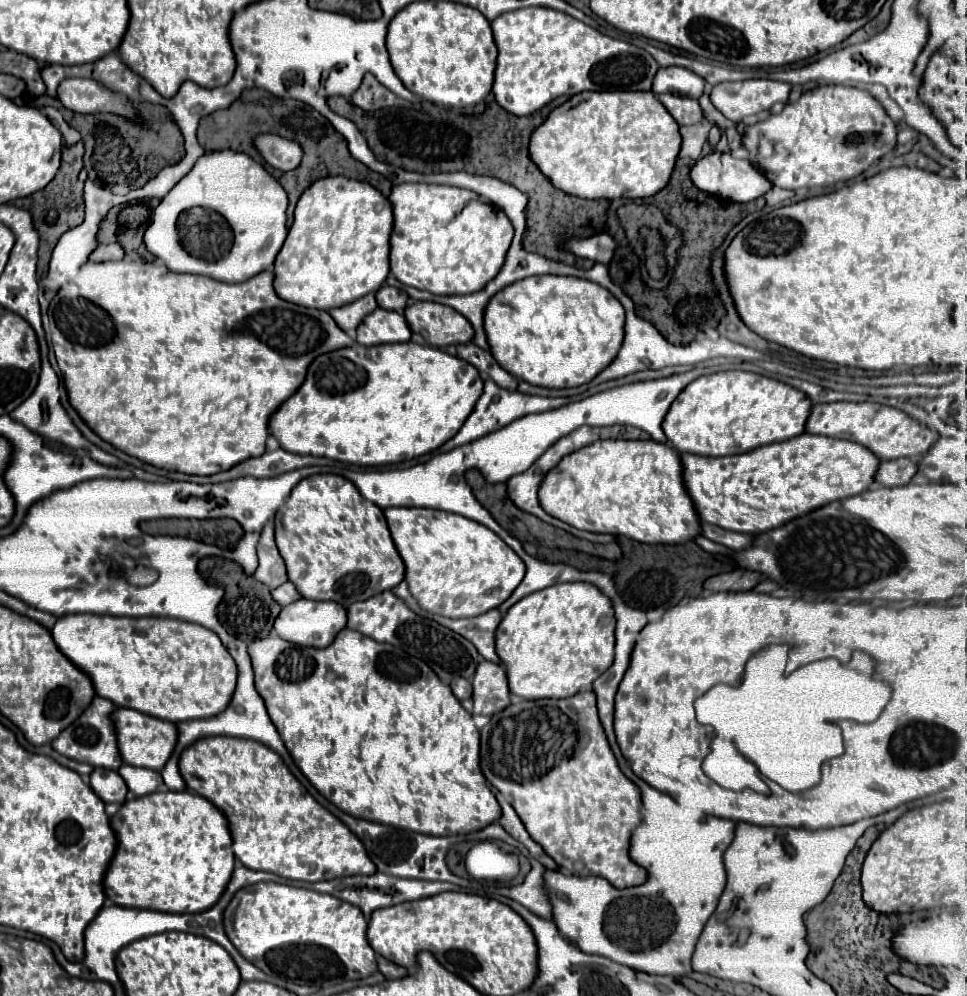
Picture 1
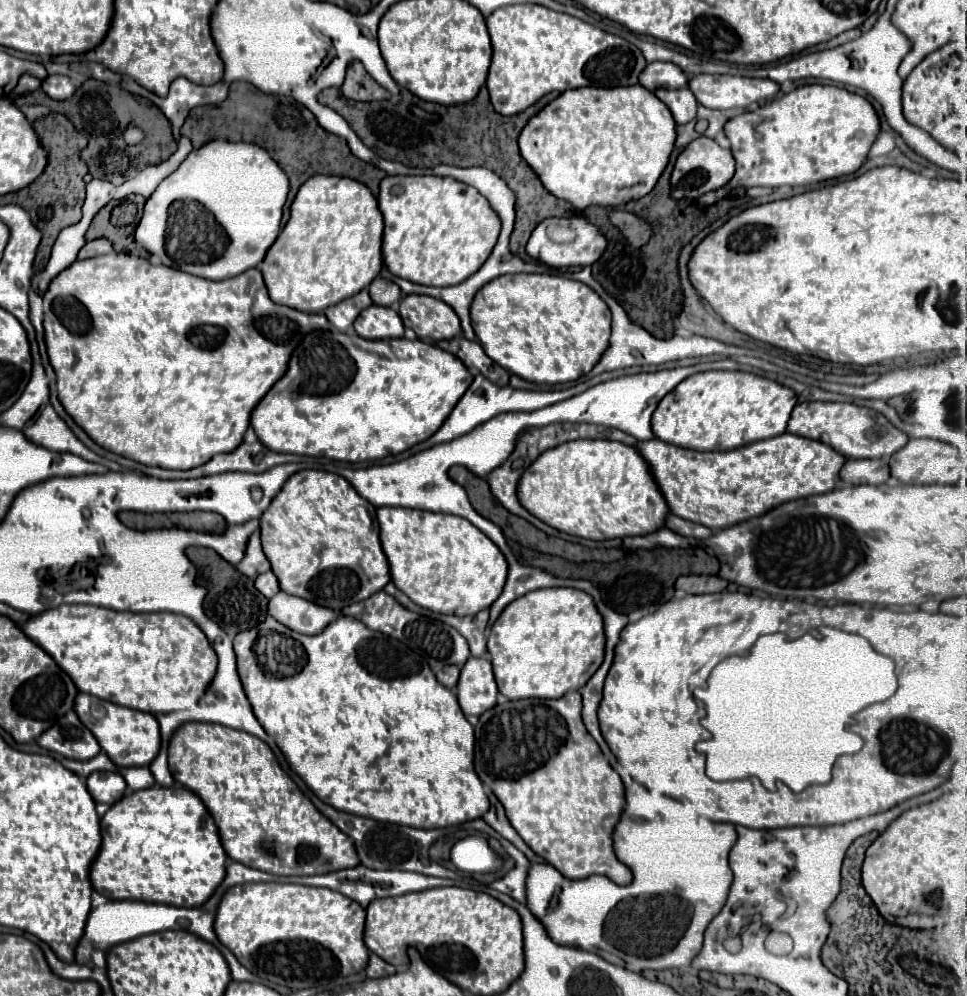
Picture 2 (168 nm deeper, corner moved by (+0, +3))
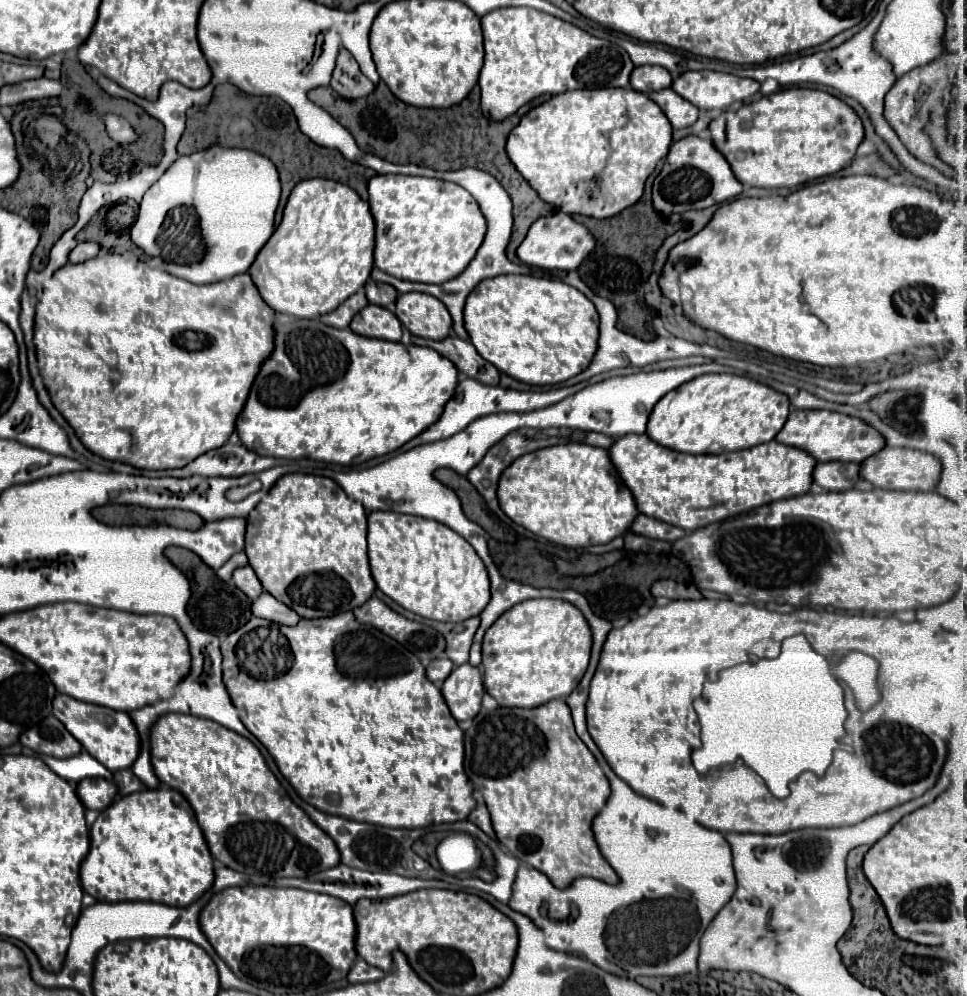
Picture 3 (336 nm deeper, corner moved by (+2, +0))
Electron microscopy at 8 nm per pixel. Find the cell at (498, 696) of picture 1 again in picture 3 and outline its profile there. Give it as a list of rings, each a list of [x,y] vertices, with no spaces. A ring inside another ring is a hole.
[[[469,663],[455,667],[451,677],[443,681],[441,695],[457,721],[473,719],[479,713],[481,699],[485,695],[479,669]]]

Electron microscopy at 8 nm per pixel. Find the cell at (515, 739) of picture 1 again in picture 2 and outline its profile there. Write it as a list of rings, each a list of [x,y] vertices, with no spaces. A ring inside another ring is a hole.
[[[569,692],[557,700],[525,698],[487,710],[475,726],[475,770],[505,806],[507,818],[519,836],[561,874],[571,880],[603,874],[615,884],[625,886],[631,884],[633,874],[617,860],[613,850],[613,830],[623,814],[625,786],[593,736],[585,730],[581,706],[581,694]]]

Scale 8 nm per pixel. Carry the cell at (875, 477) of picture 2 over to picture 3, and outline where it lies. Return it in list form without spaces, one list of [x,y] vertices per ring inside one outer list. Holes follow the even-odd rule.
[[[829,461],[817,463],[813,469],[813,483],[825,491],[847,491],[859,481],[859,465]]]

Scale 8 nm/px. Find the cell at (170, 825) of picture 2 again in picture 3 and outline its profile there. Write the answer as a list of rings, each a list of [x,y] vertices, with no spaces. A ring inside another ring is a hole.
[[[145,789],[115,799],[91,825],[89,839],[89,855],[81,863],[81,887],[97,901],[157,901],[173,907],[187,907],[213,885],[213,857],[191,805],[175,789]]]

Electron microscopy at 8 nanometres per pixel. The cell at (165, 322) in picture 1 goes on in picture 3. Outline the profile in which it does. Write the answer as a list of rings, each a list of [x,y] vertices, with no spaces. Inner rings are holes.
[[[97,255],[83,263],[67,263],[59,269],[45,285],[41,309],[35,315],[35,351],[37,351],[37,369],[43,377],[47,393],[55,409],[65,417],[65,421],[75,429],[81,443],[95,455],[101,455],[109,461],[123,461],[139,469],[175,469],[191,463],[205,451],[221,447],[229,435],[235,431],[235,419],[243,409],[251,383],[257,375],[257,369],[267,355],[273,351],[273,311],[267,307],[255,289],[249,273],[237,275],[233,279],[195,285],[185,279],[173,277],[167,271],[153,269],[139,259],[127,259],[123,255]]]

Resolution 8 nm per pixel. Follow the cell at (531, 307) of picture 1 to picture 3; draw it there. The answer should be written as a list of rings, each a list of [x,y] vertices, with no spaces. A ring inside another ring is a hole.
[[[499,275],[481,281],[469,293],[465,329],[477,353],[501,373],[529,385],[553,385],[579,375],[591,363],[599,339],[599,315],[583,293],[563,281]]]

